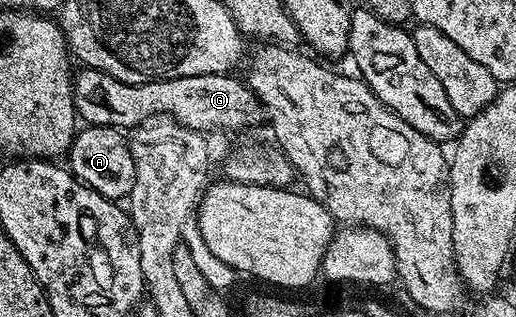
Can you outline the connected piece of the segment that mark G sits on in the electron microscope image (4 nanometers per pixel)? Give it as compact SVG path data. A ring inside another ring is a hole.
M82 69L79 72L74 81L74 109L77 118L86 125L133 129L159 117L169 117L193 131L211 133L246 131L264 119L262 103L234 73L208 73L137 84L114 79L103 71Z

